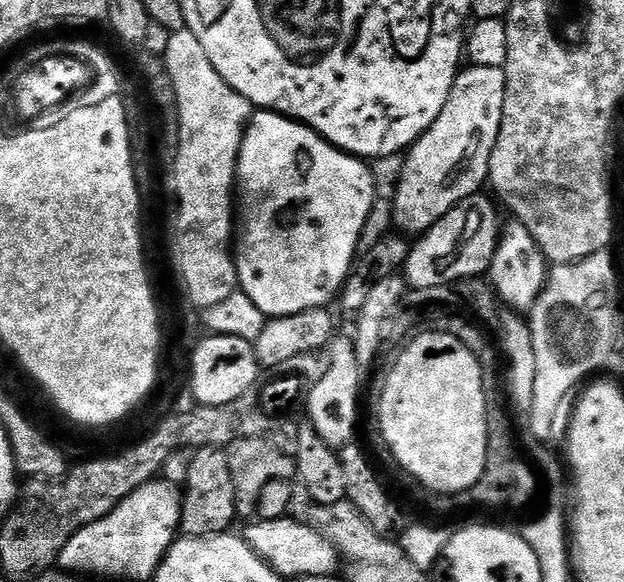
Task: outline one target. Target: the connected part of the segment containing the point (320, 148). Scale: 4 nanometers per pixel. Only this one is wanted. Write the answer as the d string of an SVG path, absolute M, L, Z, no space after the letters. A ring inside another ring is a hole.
M260 110L244 131L236 163L236 183L238 235L234 255L236 279L242 291L267 318L302 314L302 310L331 305L352 273L360 252L360 235L376 201L371 167L361 157L335 148L307 124Z

